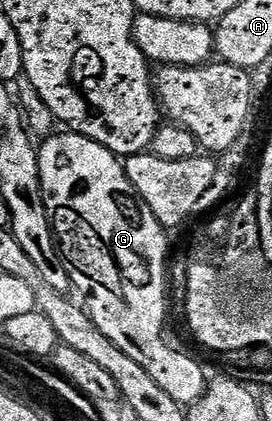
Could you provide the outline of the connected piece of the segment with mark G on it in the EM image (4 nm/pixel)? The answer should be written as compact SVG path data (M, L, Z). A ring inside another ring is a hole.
M52 133L42 140L41 146L38 148L39 172L41 173L41 189L43 190L45 209L51 222L51 232L55 234L55 244L59 247L59 255L65 261L65 269L71 278L72 288L76 292L79 290L83 294L84 300L82 299L82 302L85 304L87 314L91 316L91 319L97 325L97 329L101 329L101 333L105 333L105 337L109 337L109 341L113 341L113 345L117 345L117 349L121 349L121 353L129 353L129 357L133 357L133 361L137 361L137 365L141 365L141 369L145 369L145 373L149 373L149 377L153 377L153 381L157 381L157 385L161 385L161 389L165 389L165 393L169 393L169 397L173 397L173 401L184 405L193 404L206 391L209 375L203 372L202 365L193 356L187 355L188 352L186 350L169 349L161 341L161 333L169 323L169 319L167 319L168 232L157 221L157 217L153 217L149 205L145 205L143 198L133 189L133 185L123 168L120 156L114 155L112 151L105 149L105 145L101 145L84 135L74 133L63 134L67 135Z

